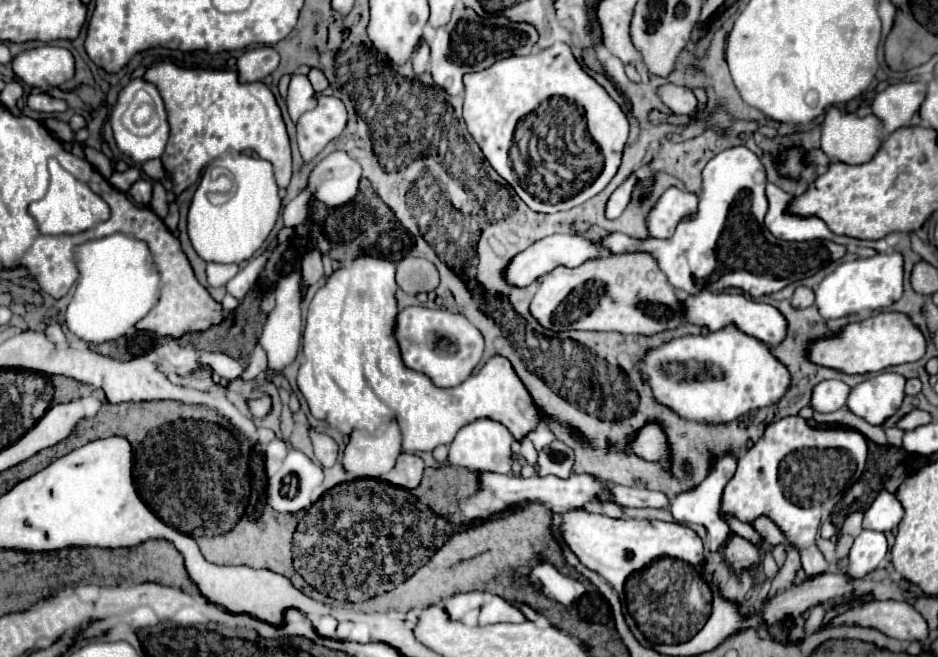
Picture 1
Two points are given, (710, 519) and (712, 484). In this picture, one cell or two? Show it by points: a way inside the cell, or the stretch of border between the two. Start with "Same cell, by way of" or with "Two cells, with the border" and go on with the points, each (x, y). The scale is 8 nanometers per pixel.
Same cell, by way of (705, 502)

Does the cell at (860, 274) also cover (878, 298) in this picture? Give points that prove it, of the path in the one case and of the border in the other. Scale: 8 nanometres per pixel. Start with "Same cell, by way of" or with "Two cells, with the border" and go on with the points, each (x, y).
Same cell, by way of (875, 300)

